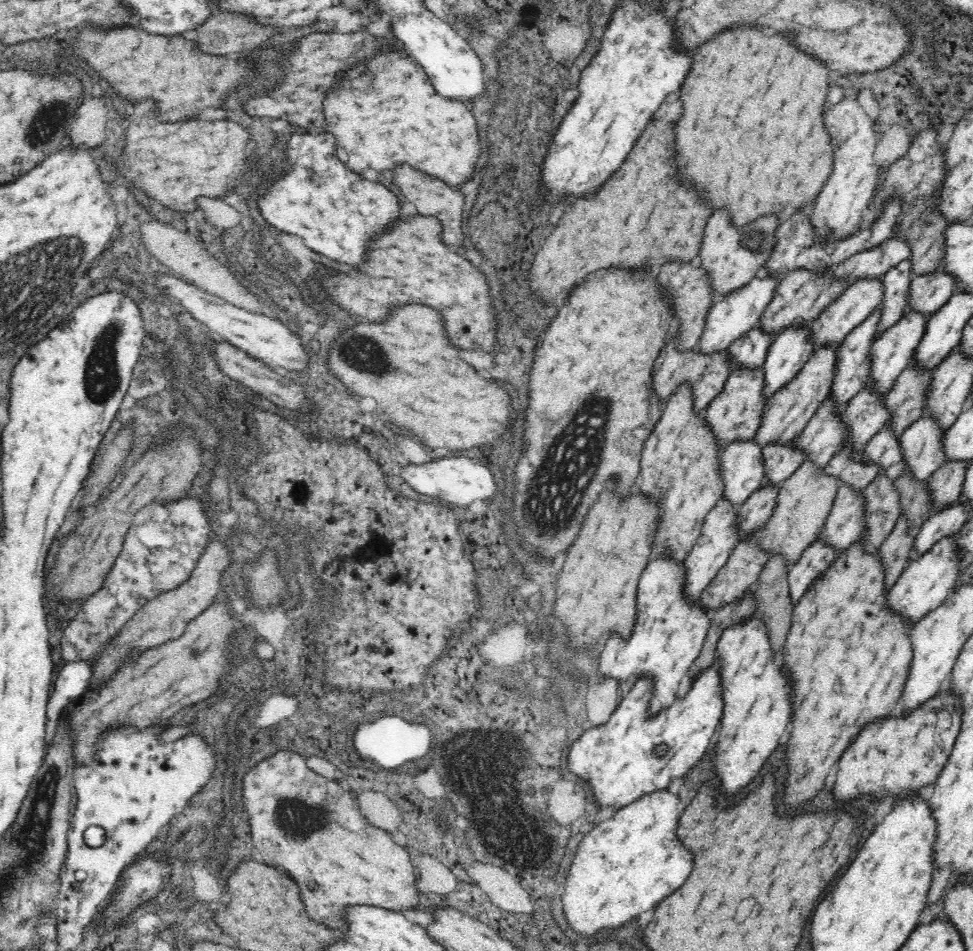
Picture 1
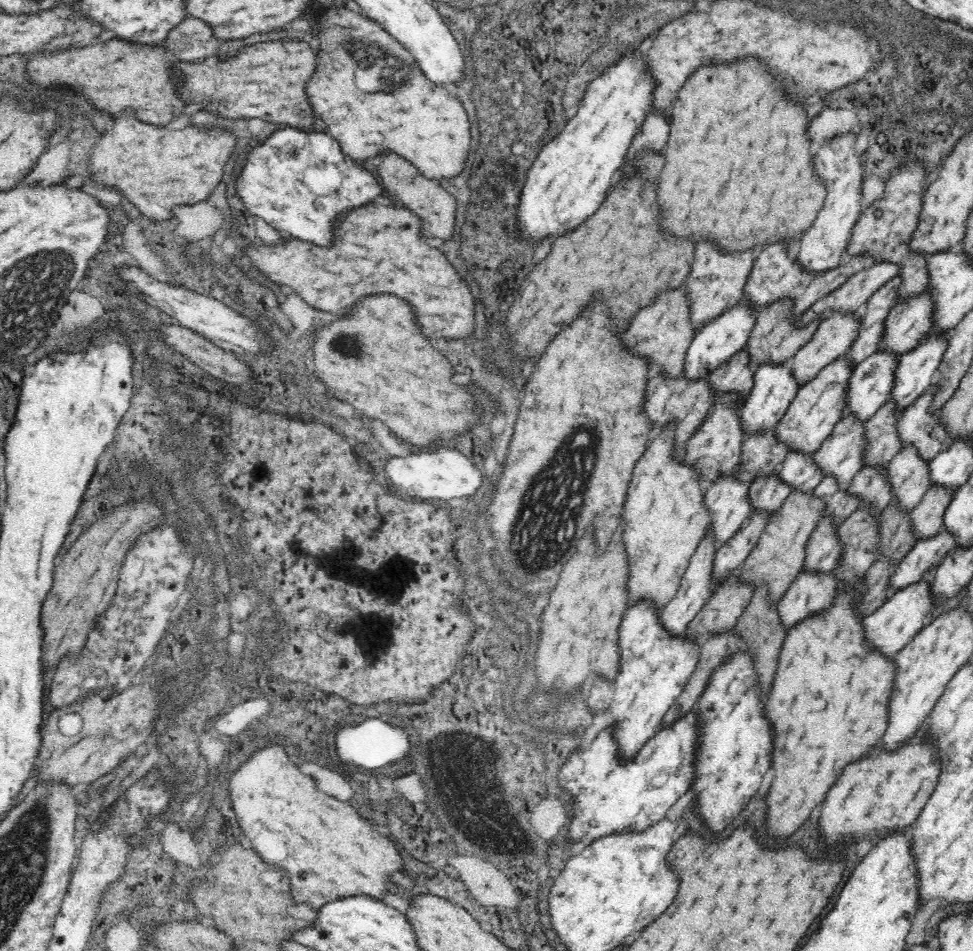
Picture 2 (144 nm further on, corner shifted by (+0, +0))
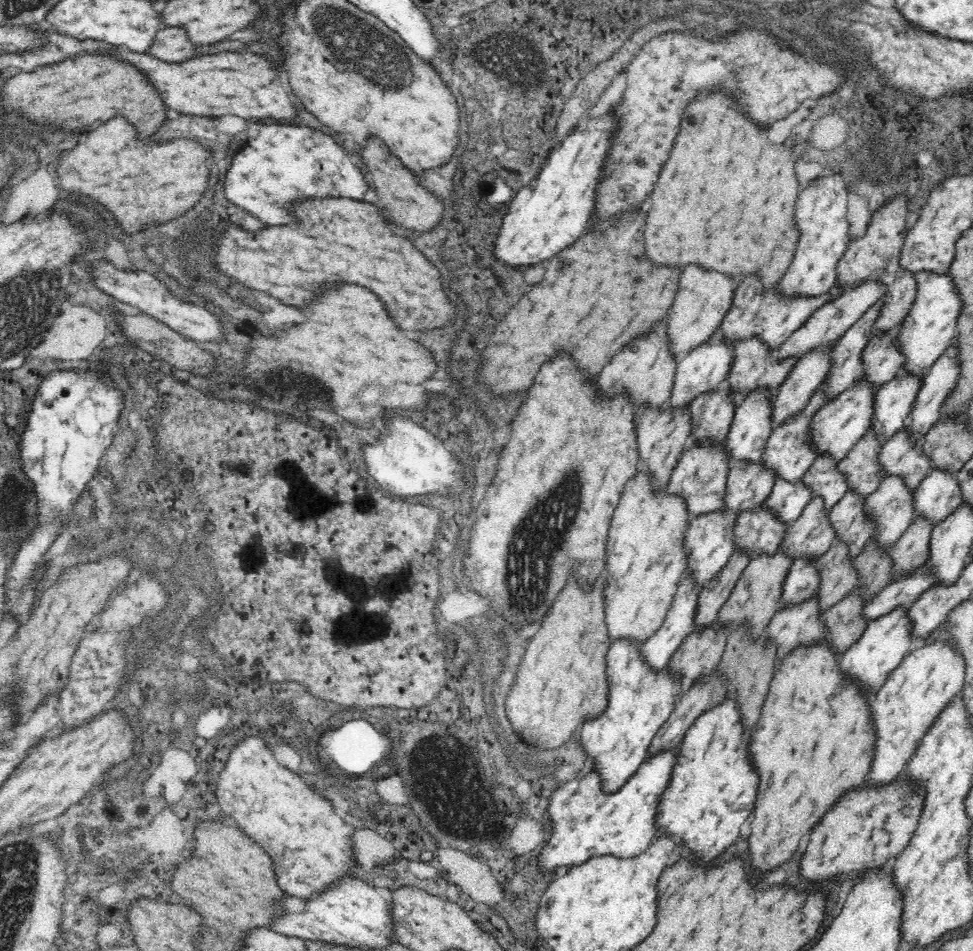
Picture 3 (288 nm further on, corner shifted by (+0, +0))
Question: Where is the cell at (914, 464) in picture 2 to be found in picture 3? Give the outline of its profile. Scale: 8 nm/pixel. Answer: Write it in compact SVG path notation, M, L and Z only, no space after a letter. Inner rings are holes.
M888 474L866 498L866 512L876 520L876 538L882 546L892 546L916 518L914 488L900 474Z

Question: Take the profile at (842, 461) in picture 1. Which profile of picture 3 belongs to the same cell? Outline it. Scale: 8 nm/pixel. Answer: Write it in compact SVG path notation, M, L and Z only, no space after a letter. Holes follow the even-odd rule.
M814 496L804 508L802 516L788 526L782 546L790 550L794 558L804 554L824 556L838 540L838 530L830 520L830 510L822 496Z

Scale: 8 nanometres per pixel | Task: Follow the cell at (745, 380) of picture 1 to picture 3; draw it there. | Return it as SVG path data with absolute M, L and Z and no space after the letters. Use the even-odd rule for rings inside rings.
M704 438L694 440L688 444L686 452L680 456L678 466L674 468L672 480L668 484L670 492L680 492L688 498L690 514L704 514L726 506L726 488L728 488L728 476L732 468L732 456L726 448L724 440Z

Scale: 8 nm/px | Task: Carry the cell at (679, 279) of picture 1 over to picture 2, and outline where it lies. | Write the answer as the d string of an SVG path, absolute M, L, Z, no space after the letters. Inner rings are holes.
M686 284L674 288L662 288L656 292L652 302L636 312L630 322L630 328L624 336L624 342L630 350L642 354L650 360L650 366L660 366L668 376L678 376L684 372L686 354L696 338L696 326L692 322L692 298Z

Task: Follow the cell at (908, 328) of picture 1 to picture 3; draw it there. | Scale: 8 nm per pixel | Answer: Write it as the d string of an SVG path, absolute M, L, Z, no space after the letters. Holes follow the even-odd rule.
M868 376L858 378L850 388L846 388L844 392L840 392L838 396L834 396L816 416L814 416L814 424L812 424L812 440L818 446L818 452L824 454L832 454L836 458L836 462L844 460L846 454L852 450L852 446L858 442L858 438L862 438L874 422L874 404L876 404L876 392L878 386L876 382L872 382Z

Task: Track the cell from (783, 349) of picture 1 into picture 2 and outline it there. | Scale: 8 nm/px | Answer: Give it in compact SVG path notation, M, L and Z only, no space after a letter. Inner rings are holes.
M764 362L756 366L756 376L754 376L754 388L740 412L742 418L742 428L746 430L746 436L756 432L756 428L776 428L778 422L784 418L788 412L792 400L798 396L800 384L794 378L792 368L788 368L784 362Z

